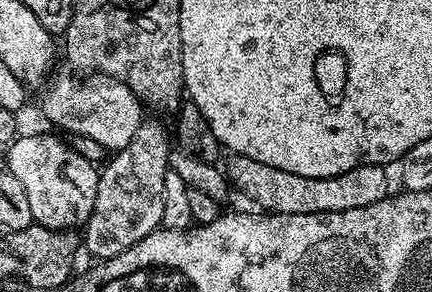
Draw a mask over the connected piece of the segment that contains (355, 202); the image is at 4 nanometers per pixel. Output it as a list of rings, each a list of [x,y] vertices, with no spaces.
[[[235,156],[229,157],[230,161],[224,165],[224,172],[229,179],[229,183],[239,188],[248,199],[254,204],[259,204],[259,209],[265,210],[267,213],[272,212],[283,212],[284,214],[312,214],[313,212],[343,212],[344,210],[356,210],[360,206],[372,206],[376,202],[386,199],[387,196],[391,195],[392,188],[390,188],[390,180],[386,177],[387,169],[381,164],[362,164],[359,168],[353,168],[348,170],[344,174],[336,174],[332,178],[300,178],[300,174],[288,174],[288,170],[276,170],[276,166],[264,166],[264,162],[256,162],[256,158],[248,158],[247,156]]]

